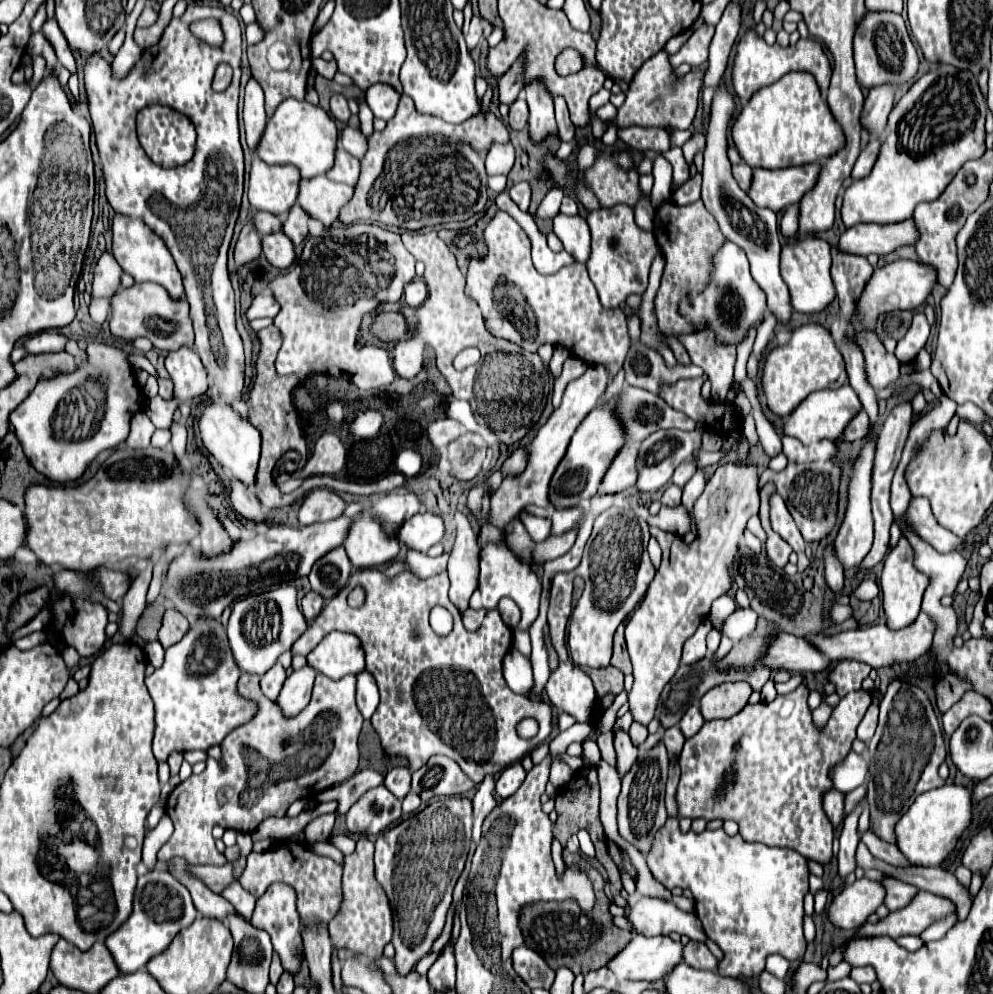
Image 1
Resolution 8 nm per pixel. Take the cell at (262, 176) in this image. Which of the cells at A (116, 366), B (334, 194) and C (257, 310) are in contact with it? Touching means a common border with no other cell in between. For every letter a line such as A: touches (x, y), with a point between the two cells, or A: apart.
A: apart
B: touches (297, 190)
C: apart

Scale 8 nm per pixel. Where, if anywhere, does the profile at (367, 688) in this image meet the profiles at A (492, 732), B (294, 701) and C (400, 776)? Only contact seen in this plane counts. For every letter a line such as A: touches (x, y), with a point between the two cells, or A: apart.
A: touches (377, 689)
B: apart
C: apart

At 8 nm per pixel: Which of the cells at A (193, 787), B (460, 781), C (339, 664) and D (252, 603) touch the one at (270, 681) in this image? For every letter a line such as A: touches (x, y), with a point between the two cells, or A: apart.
A: touches (262, 693)
B: apart
C: apart
D: touches (270, 667)

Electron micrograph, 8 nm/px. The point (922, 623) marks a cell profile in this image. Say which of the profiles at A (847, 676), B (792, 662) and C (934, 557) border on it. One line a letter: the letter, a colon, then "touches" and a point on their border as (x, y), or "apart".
A: touches (853, 659)
B: touches (818, 649)
C: touches (927, 615)

